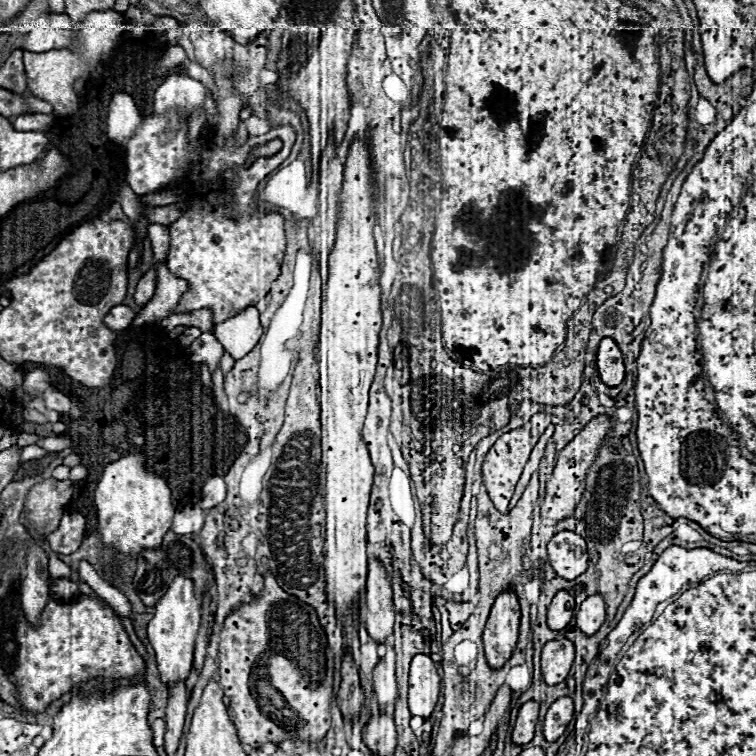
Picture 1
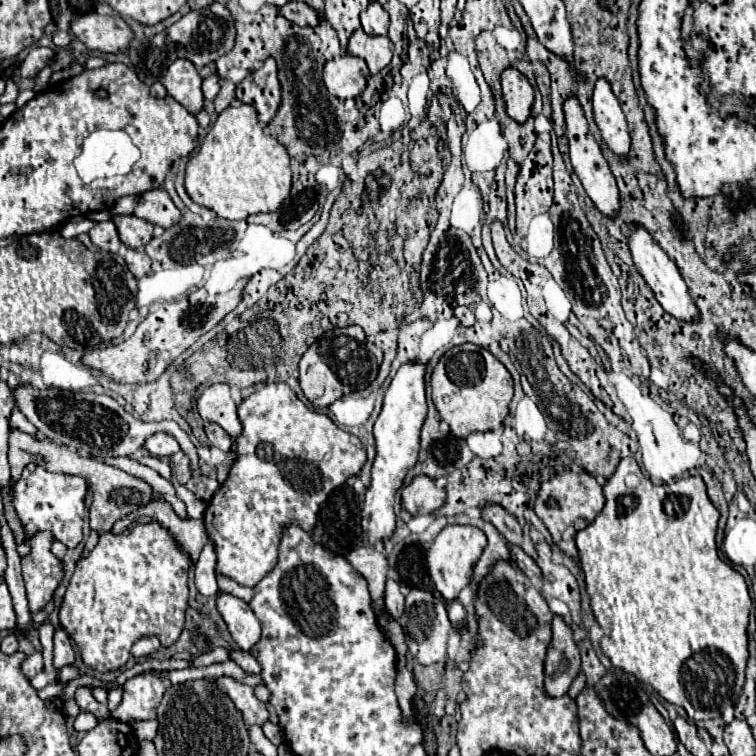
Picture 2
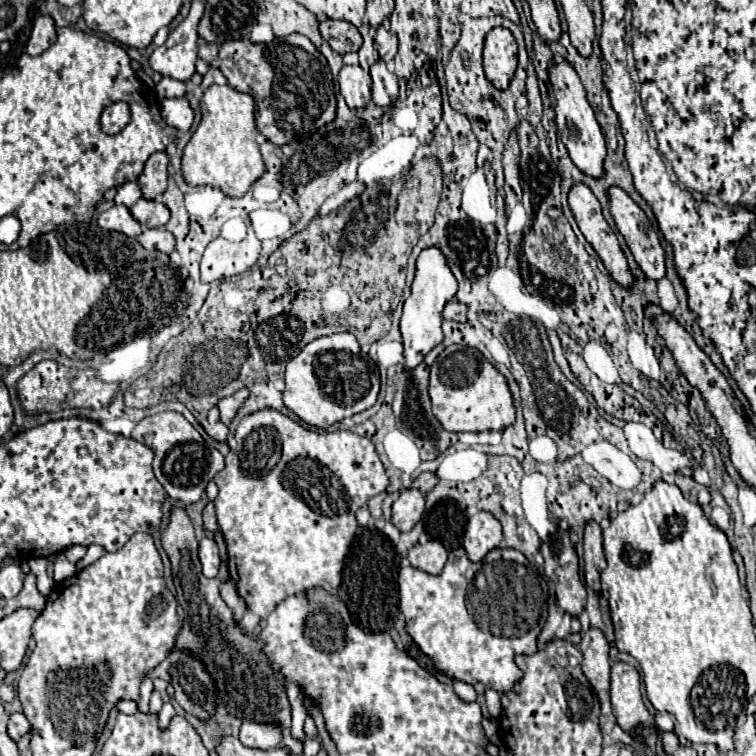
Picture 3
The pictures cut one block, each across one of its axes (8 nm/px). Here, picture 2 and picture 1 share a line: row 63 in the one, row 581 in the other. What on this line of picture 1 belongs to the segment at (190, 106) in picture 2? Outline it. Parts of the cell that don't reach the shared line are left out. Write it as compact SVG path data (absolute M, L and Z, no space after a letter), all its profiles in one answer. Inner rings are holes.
M176 576L176 580L172 580L168 592L156 606L156 614L148 624L148 640L156 652L160 680L166 688L172 688L176 686L176 682L184 682L188 678L198 628L200 628L200 600L196 600L192 592L192 580Z

